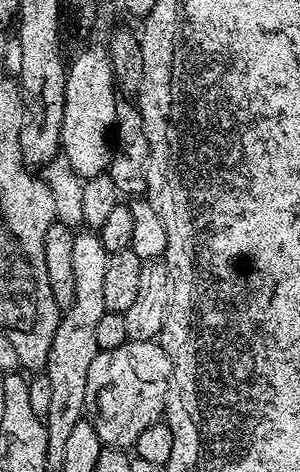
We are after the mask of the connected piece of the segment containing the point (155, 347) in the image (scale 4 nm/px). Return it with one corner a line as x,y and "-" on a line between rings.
156,340
131,341
97,352
91,363
91,371
87,371
87,417
93,422
102,446
110,449
128,450
136,446
139,435
147,431
156,421
162,420
165,412
165,400
169,394
169,377
173,373
173,364
165,349

